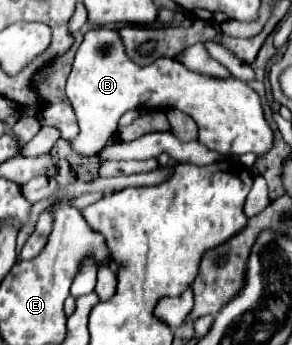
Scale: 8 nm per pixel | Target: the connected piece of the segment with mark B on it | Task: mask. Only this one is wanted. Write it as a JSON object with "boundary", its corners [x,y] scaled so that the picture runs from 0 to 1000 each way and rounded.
{"boundary":[[[373,78],[291,96],[229,235],[229,281],[271,362],[271,386],[236,403],[236,426],[284,455],[339,443],[360,409],[394,391],[408,339],[469,310],[497,322],[613,316],[654,333],[682,368],[688,420],[764,455],[818,455],[832,443],[901,449],[935,420],[935,386],[901,339],[887,275],[839,235],[798,217],[764,229],[688,217],[592,165],[545,165],[510,188],[469,188],[435,165],[408,90]]]}

